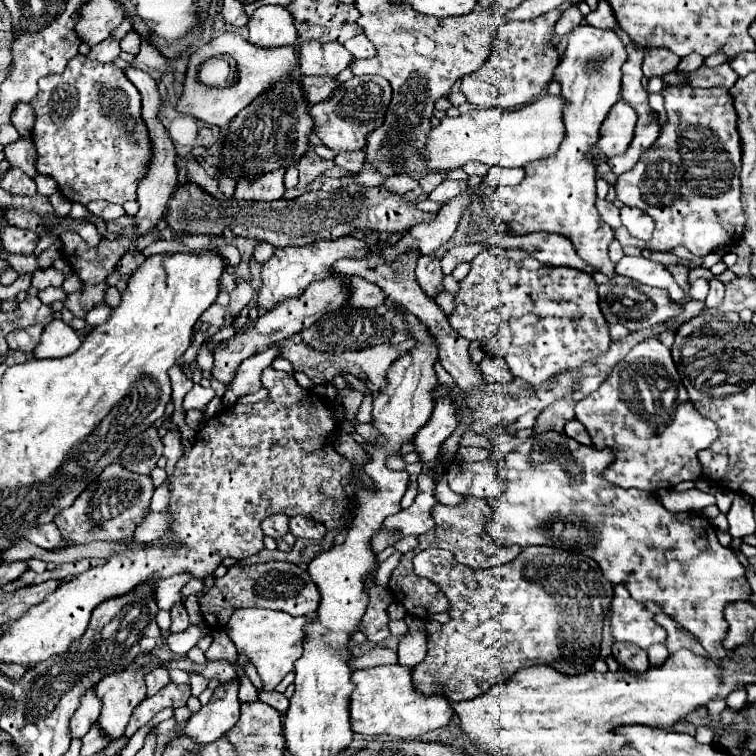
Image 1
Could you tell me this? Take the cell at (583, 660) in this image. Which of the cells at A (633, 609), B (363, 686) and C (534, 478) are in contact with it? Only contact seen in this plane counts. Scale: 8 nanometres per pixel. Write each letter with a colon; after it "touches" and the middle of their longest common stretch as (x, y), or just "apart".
A: touches (611, 600)
B: touches (424, 694)
C: touches (597, 564)

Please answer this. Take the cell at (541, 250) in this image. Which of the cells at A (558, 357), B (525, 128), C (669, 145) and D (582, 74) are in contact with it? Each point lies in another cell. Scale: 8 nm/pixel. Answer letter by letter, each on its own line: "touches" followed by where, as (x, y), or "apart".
A: touches (543, 262)
B: apart
C: apart
D: touches (563, 236)

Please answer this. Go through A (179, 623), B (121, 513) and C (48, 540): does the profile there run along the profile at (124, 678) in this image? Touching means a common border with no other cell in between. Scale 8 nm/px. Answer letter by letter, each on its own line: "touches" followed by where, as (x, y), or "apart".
A: apart
B: apart
C: apart

